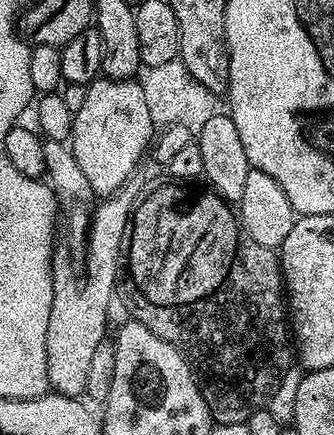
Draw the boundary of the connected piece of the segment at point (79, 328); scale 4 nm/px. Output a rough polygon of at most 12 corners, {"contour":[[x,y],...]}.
{"contour":[[135,182],[95,204],[84,276],[52,252],[46,369],[86,392],[108,331]]}

